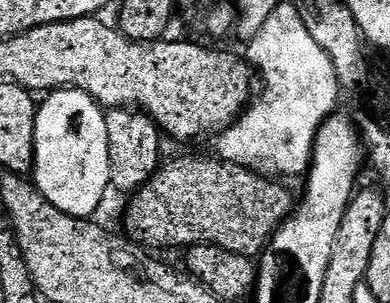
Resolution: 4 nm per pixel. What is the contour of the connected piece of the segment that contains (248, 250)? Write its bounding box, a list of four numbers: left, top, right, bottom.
[124,156,294,257]

